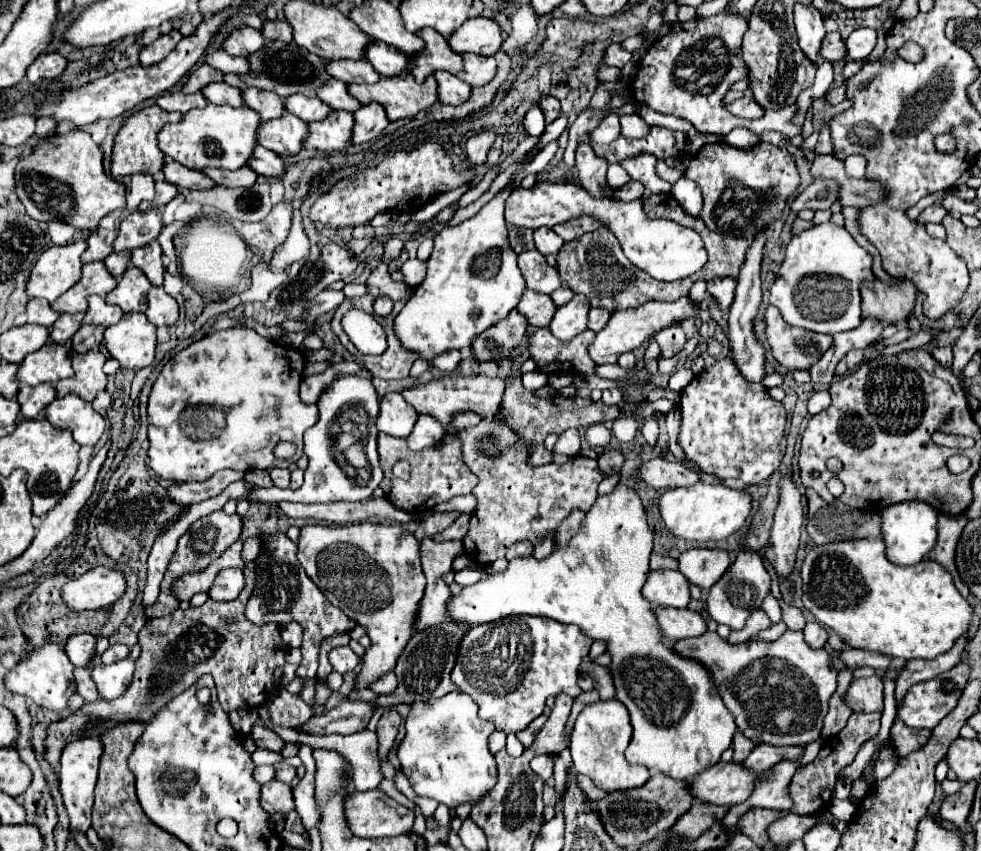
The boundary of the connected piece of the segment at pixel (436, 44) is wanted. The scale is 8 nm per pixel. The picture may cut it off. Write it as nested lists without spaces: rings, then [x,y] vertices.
[[[426,27],[426,31],[416,31],[416,33],[426,43],[426,47],[424,47],[424,51],[420,51],[420,55],[410,57],[408,69],[418,83],[422,83],[426,79],[426,75],[432,75],[438,69],[448,71],[452,75],[462,73],[462,57],[458,53],[454,53],[452,49],[448,49],[448,41],[438,31],[432,31]]]

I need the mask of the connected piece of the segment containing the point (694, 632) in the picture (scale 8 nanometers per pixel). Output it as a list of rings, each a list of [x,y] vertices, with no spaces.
[[[656,607],[654,609],[660,631],[666,639],[678,641],[686,637],[698,637],[706,631],[706,623],[700,613],[690,609],[674,609],[674,607]]]

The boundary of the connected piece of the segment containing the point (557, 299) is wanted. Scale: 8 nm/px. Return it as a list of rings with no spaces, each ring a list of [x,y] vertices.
[[[560,287],[560,289],[556,289],[554,293],[550,293],[550,297],[552,297],[552,301],[554,301],[554,303],[566,305],[566,303],[574,297],[574,291],[572,291],[572,289],[568,289],[568,287]]]

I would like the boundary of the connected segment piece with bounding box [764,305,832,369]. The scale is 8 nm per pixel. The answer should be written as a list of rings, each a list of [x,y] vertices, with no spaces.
[[[772,305],[764,311],[764,323],[772,357],[786,369],[810,369],[832,345],[830,335],[804,331],[784,323],[780,311]]]

